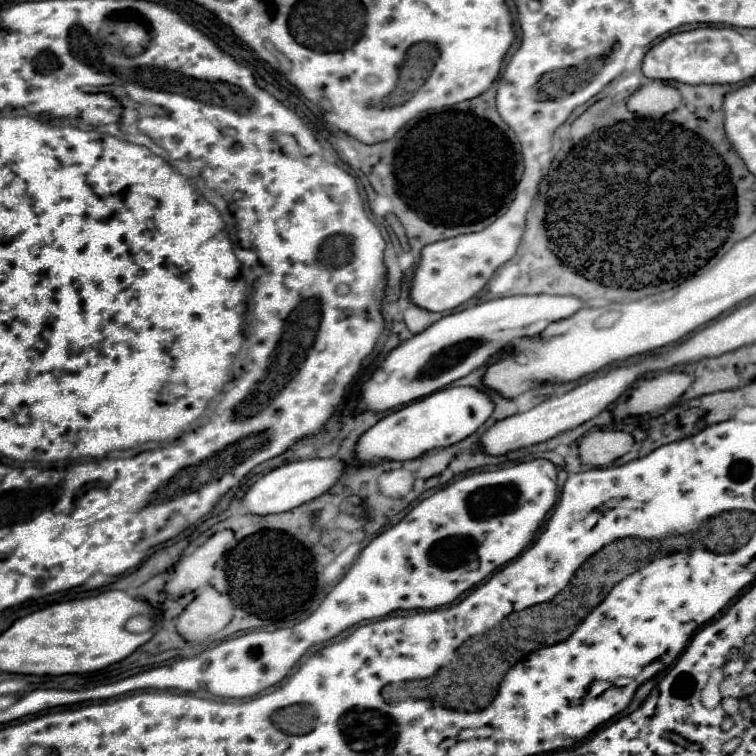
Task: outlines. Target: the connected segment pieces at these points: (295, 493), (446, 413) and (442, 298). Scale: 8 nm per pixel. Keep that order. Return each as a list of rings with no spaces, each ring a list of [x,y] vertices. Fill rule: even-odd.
[[[309,458],[309,460],[295,460],[283,464],[263,478],[259,478],[245,494],[243,508],[249,514],[279,514],[293,510],[321,494],[325,494],[345,472],[345,462],[339,458]]]
[[[473,386],[441,388],[387,414],[373,428],[369,428],[357,442],[357,458],[361,464],[377,460],[411,460],[425,454],[427,450],[447,448],[479,430],[493,414],[493,408],[493,398],[485,390]]]
[[[523,188],[523,192],[515,196],[511,208],[501,218],[497,218],[489,228],[475,234],[455,236],[425,246],[413,278],[411,300],[425,310],[445,312],[445,310],[455,310],[457,306],[473,298],[489,282],[495,270],[513,258],[519,240],[523,236],[525,214],[529,206],[531,206],[531,190],[525,192]]]

